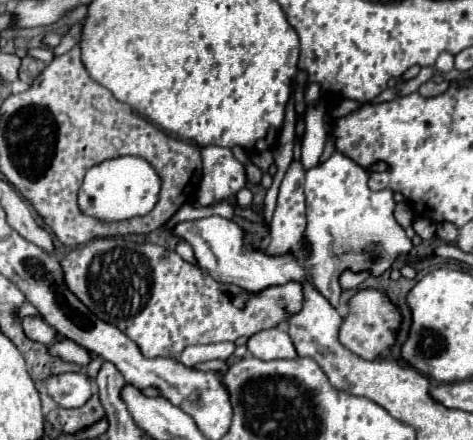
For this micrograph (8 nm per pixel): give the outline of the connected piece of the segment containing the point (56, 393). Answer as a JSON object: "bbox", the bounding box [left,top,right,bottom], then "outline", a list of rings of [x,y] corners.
{"bbox":[47,372,91,408],"outline":[[[65,372],[47,382],[49,396],[63,408],[79,408],[91,398],[91,378],[83,372]]]}

